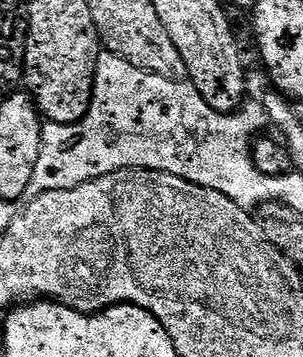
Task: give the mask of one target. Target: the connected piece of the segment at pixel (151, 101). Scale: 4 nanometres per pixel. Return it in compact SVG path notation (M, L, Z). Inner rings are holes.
M122 56L104 57L97 72L99 95L88 113L77 124L46 123L42 130L42 146L34 168L32 187L38 193L67 190L83 182L117 172L121 168L146 168L173 172L179 178L207 186L211 190L225 188L221 168L249 168L249 157L255 154L249 139L270 123L264 103L249 104L242 112L216 112L208 104L206 93L196 83L168 80L153 72L145 72L129 64Z

